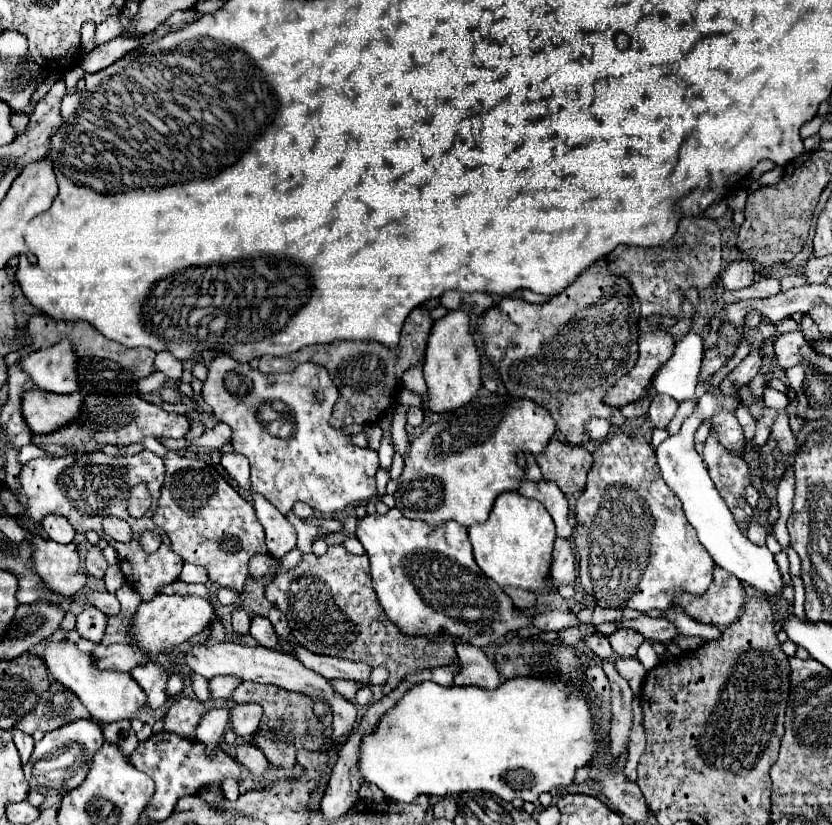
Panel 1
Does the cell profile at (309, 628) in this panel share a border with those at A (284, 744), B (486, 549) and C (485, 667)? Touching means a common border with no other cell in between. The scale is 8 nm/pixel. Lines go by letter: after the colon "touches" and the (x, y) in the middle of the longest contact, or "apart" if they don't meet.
A: apart
B: apart
C: touches (457, 654)

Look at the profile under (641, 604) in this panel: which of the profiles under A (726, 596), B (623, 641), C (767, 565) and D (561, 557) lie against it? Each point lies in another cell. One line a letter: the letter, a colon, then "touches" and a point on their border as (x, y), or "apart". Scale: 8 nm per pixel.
A: touches (694, 594)
B: apart
C: touches (683, 509)
D: touches (576, 560)

